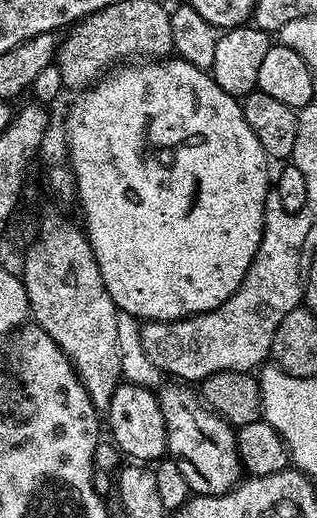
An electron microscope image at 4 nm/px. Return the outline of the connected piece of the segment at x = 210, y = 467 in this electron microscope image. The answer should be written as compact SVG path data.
M168 382L159 389L160 409L168 435L167 455L182 470L186 482L198 496L226 494L242 480L240 455L236 452L236 432L218 413L212 411L191 387Z

